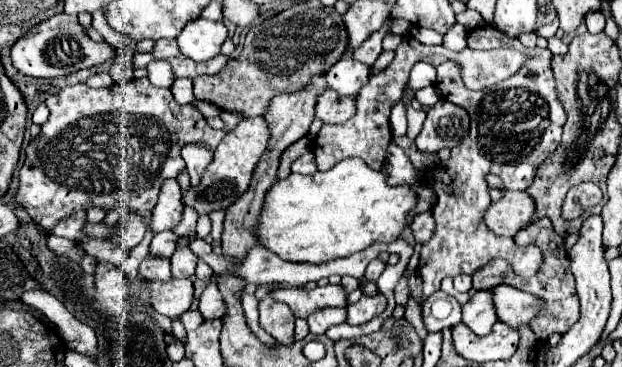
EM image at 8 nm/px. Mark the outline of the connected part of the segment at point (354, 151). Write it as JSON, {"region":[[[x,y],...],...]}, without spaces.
{"region":[[[404,35],[402,43],[398,45],[398,49],[394,51],[396,57],[394,61],[388,65],[388,69],[384,69],[382,73],[378,73],[376,77],[372,77],[368,81],[368,85],[364,85],[358,93],[358,113],[356,117],[348,119],[346,123],[340,125],[328,125],[324,123],[320,133],[314,139],[314,157],[318,163],[318,171],[328,171],[330,167],[334,167],[338,161],[346,159],[346,157],[362,157],[366,161],[368,167],[372,169],[382,169],[384,165],[384,157],[386,157],[386,149],[392,141],[392,129],[390,129],[390,109],[400,101],[402,97],[402,89],[408,81],[412,63],[418,61],[428,61],[430,65],[438,67],[440,63],[448,61],[448,49],[444,45],[424,45],[420,41],[416,41],[410,35]]]}

